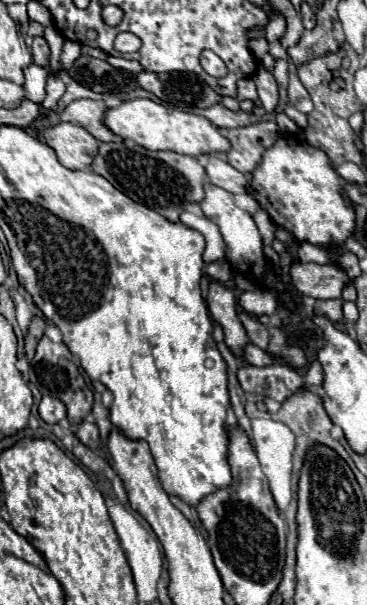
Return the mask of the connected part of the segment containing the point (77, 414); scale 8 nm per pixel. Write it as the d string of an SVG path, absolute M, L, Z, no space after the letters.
M44 335L36 347L36 355L30 361L30 367L32 367L30 383L38 387L42 395L52 395L60 399L68 409L70 423L78 425L84 419L84 415L92 409L92 391L86 387L84 377L80 375L78 367L72 363L72 353L68 351L68 347L64 343L54 343Z

